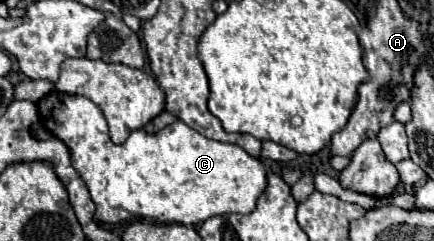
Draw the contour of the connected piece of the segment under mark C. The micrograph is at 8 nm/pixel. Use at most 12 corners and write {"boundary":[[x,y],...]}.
{"boundary":[[82,95],[40,123],[96,223],[250,213],[266,167],[184,121],[110,141]]}

